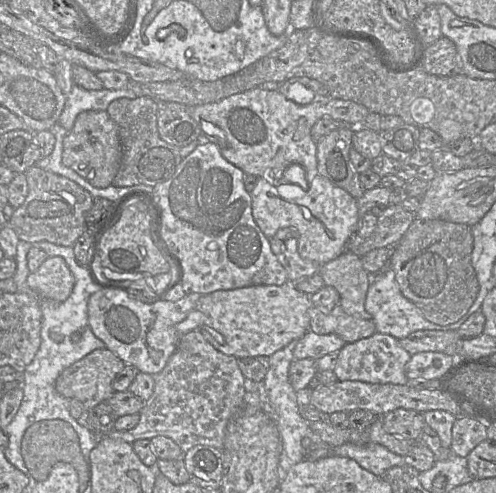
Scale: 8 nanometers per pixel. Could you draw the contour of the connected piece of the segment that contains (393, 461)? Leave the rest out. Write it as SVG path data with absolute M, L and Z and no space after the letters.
M372 442L363 446L345 443L332 447L331 455L353 459L362 468L379 477L382 477L391 467L406 464L404 456L395 454L386 447Z

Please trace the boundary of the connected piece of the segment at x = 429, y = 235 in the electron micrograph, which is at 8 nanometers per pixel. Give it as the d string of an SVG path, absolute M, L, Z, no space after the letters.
M415 218L401 240L393 246L387 267L394 271L403 295L421 310L428 321L447 326L467 313L479 292L478 277L471 263L472 251L473 236L469 225Z

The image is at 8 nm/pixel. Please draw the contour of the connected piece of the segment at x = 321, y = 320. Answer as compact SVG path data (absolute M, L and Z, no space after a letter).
M312 305L308 314L311 331L319 335L336 334L346 343L370 337L376 332L376 325L372 319L349 315L340 305L332 309Z

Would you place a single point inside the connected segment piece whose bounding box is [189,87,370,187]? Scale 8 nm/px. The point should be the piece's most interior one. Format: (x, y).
(257, 130)

